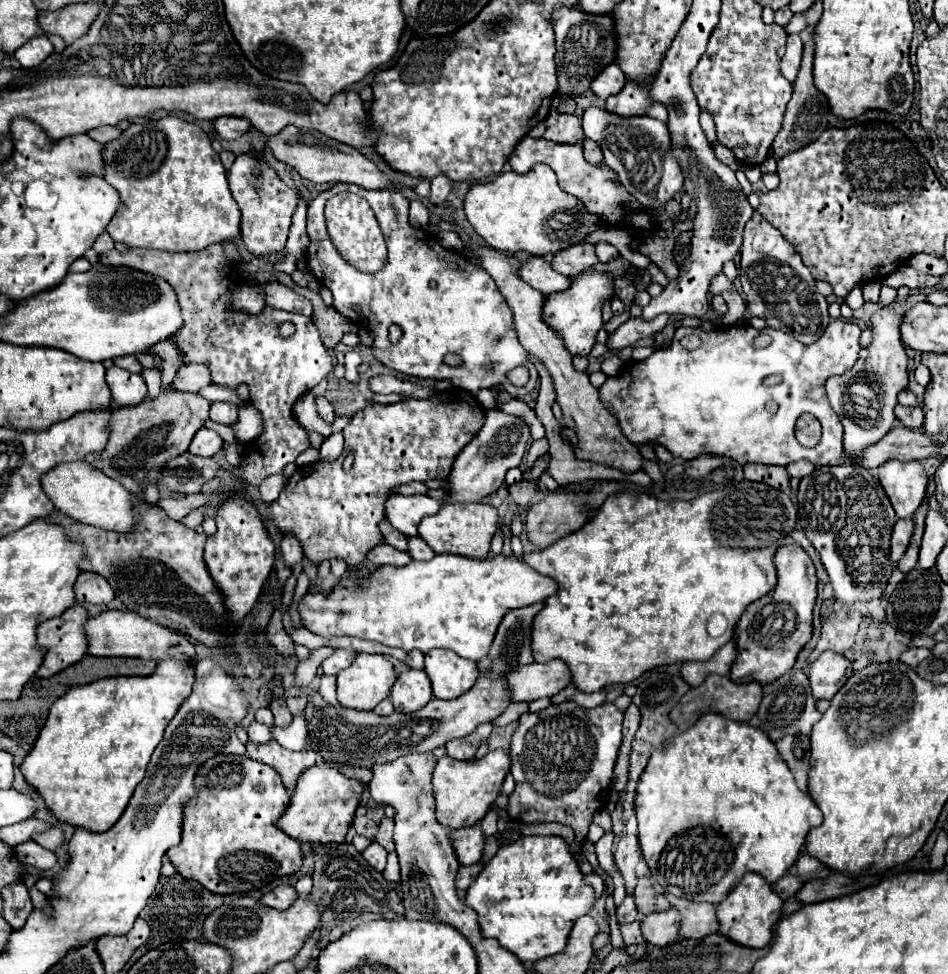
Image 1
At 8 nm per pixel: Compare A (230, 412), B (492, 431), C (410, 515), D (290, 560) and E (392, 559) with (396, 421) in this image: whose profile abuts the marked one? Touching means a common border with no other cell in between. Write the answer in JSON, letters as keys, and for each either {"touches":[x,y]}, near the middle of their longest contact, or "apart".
{"A":"apart","B":{"touches":[467,443]},"C":{"touches":[384,505]},"D":{"touches":[297,541]},"E":{"touches":[372,549]}}

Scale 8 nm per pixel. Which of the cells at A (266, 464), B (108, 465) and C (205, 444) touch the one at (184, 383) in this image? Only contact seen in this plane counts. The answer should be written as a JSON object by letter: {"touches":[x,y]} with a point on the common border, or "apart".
{"A":{"touches":[203,362]},"B":{"touches":[184,391]},"C":"apart"}

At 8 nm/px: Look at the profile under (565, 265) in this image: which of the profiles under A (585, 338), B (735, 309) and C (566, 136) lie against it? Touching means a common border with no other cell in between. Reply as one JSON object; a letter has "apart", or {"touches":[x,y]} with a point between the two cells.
{"A":{"touches":[582,271]},"B":"apart","C":"apart"}

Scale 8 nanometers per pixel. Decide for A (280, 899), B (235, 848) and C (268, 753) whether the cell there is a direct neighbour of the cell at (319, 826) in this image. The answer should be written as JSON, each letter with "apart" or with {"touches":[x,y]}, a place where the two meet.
{"A":"apart","B":{"touches":[284,831]},"C":{"touches":[301,775]}}

